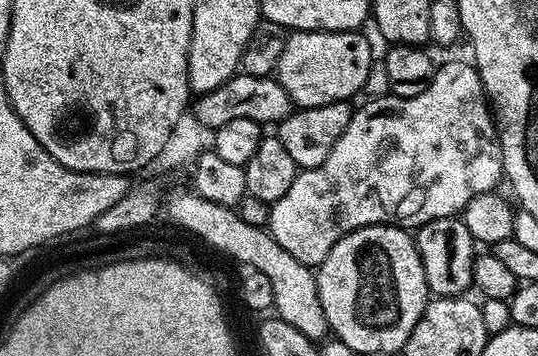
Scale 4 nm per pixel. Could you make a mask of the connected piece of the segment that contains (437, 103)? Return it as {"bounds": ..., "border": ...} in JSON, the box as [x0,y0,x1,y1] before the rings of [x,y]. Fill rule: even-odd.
{"bounds":[271,59,504,268],"border":[[[463,59],[440,62],[428,88],[408,99],[388,93],[366,101],[364,107],[352,110],[349,129],[341,133],[341,141],[333,145],[333,153],[325,157],[323,164],[300,170],[289,193],[271,204],[271,236],[306,267],[318,268],[329,249],[359,227],[386,223],[418,229],[422,223],[434,219],[458,216],[473,197],[495,191],[499,179],[501,183],[504,178],[499,132],[474,62],[466,63]]]}

